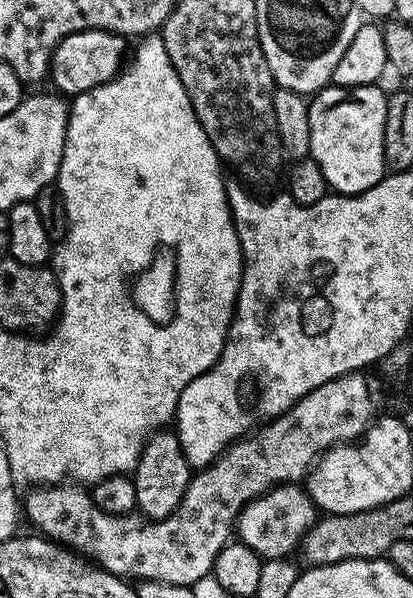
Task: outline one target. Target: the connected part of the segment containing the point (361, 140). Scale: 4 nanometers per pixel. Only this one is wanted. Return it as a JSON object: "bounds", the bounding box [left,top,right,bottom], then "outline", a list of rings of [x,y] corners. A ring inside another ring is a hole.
{"bounds":[309,84,388,195],"outline":[[[330,84],[320,89],[309,101],[309,156],[321,167],[328,186],[336,194],[350,195],[373,187],[385,176],[383,144],[385,143],[385,115],[388,94],[379,90],[378,84],[358,85],[346,89],[343,85]]]}

